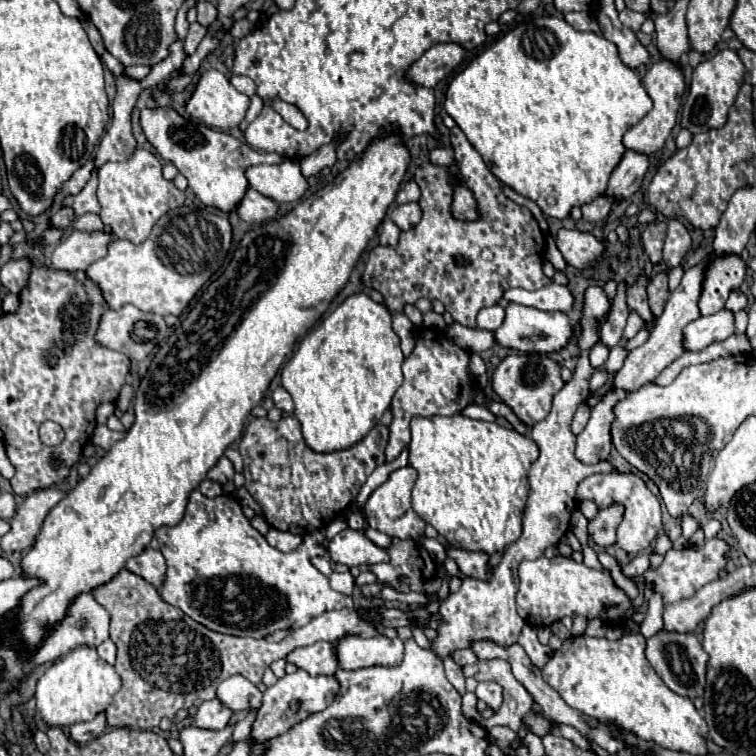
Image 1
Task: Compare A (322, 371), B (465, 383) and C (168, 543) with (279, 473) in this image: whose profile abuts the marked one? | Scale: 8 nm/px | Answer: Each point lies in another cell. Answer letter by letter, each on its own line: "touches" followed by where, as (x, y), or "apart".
A: touches (332, 450)
B: touches (386, 444)
C: touches (313, 531)

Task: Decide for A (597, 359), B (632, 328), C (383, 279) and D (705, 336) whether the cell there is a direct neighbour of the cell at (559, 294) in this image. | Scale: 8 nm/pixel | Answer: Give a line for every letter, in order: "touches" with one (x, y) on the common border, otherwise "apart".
A: apart
B: apart
C: touches (525, 288)
D: apart

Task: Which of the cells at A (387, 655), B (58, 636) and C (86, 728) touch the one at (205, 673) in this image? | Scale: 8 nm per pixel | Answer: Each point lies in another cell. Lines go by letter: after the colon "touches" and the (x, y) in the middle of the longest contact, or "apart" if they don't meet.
A: touches (356, 634)
B: touches (105, 610)
C: touches (106, 720)

